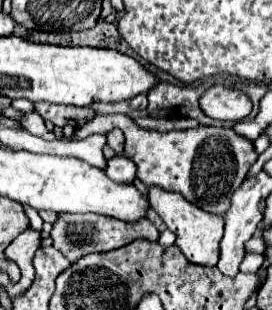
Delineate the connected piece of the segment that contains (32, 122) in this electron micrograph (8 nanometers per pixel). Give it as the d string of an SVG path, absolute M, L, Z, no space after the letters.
M24 112L22 118L18 120L18 124L20 124L20 128L28 130L30 134L36 134L36 136L42 136L42 138L54 138L56 140L56 136L52 132L48 132L46 126L42 124L42 116L36 114L36 112Z

